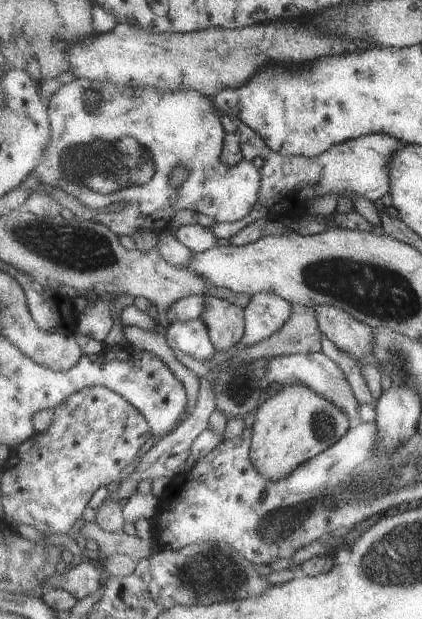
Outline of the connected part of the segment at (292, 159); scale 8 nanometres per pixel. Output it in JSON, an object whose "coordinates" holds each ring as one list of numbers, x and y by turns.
{"coordinates":[[368,134,360,136,360,138,352,138,349,141,342,142,320,154,317,157,305,156,286,156,279,152,274,152,274,156,268,158,268,162,261,168,261,175,263,178,261,198,256,208,248,214,246,218,234,223,220,223,217,222,213,226,213,230,218,234,218,238,234,238,243,228,250,226,256,221,261,221,264,218,279,220,281,218,309,219,310,202,312,200,320,200,326,198,330,194,344,194,344,192,352,192,358,196,364,196,372,202,378,202,380,198,384,198,386,194,390,194,394,188,393,175,390,170,394,166,394,158,406,150,406,142,400,138,396,138,392,134]]}

